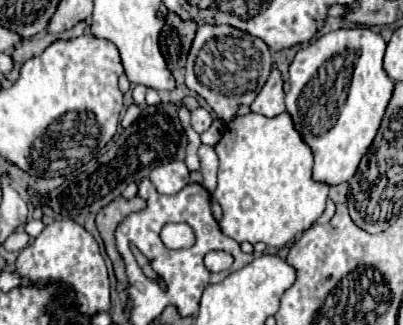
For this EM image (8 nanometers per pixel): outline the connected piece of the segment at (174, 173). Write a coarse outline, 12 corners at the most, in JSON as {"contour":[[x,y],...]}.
{"contour":[[168,162],[150,172],[160,194],[176,194],[190,184],[184,162]]}

